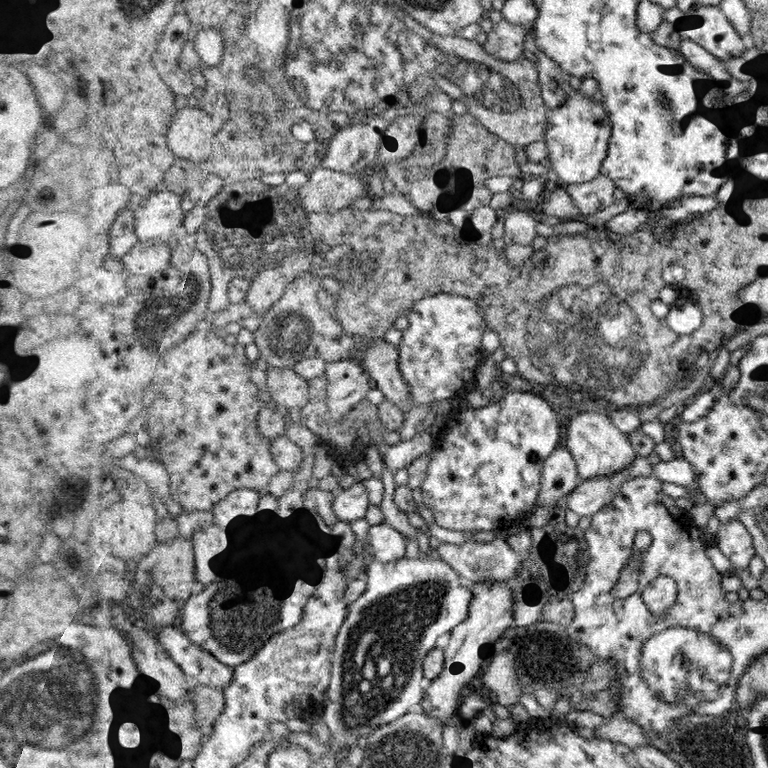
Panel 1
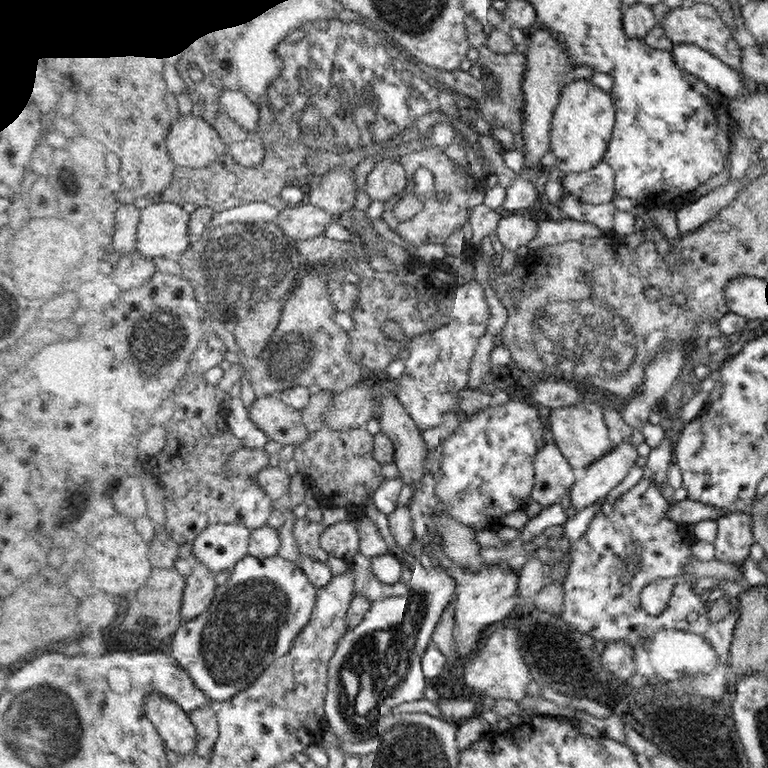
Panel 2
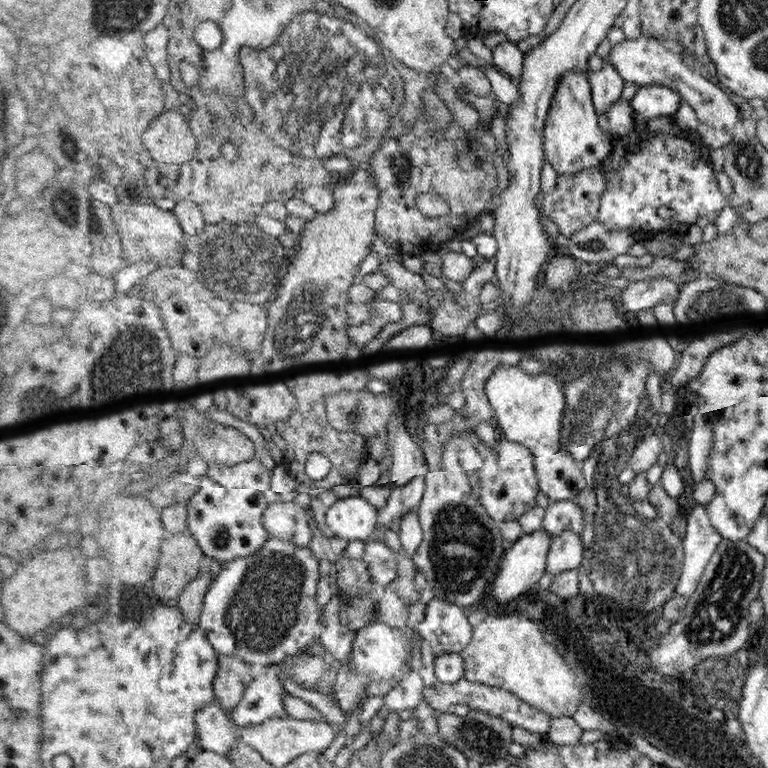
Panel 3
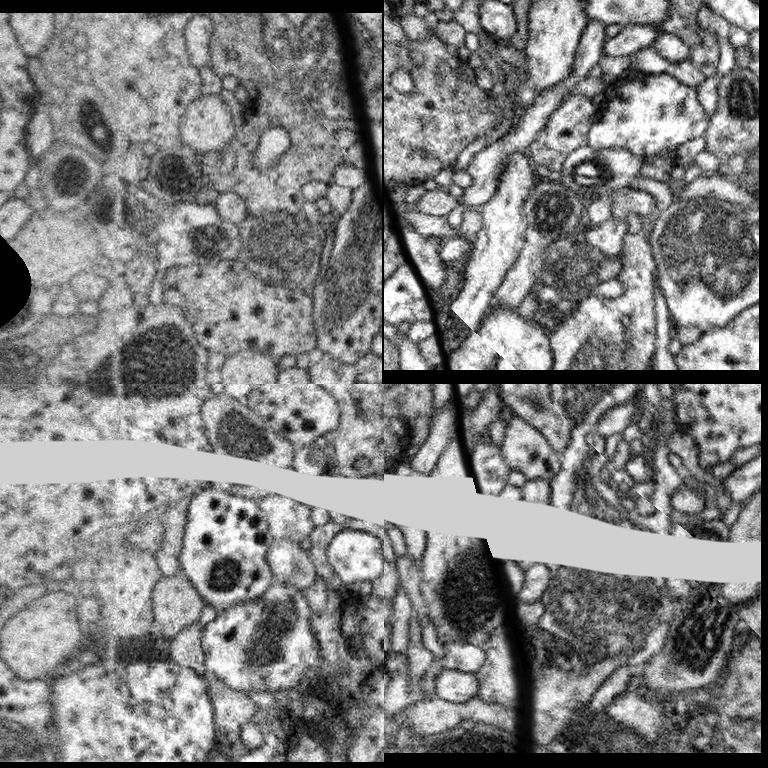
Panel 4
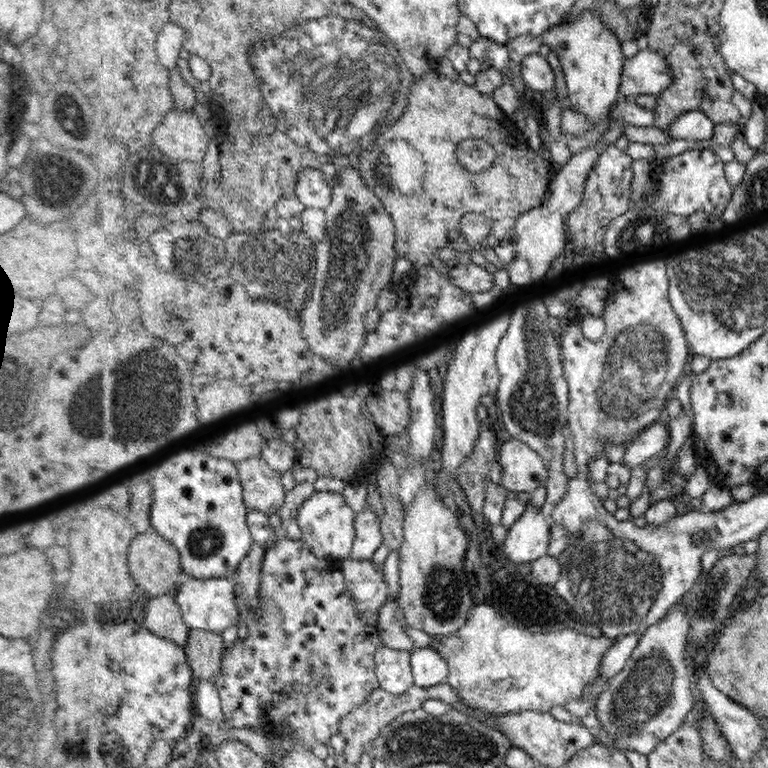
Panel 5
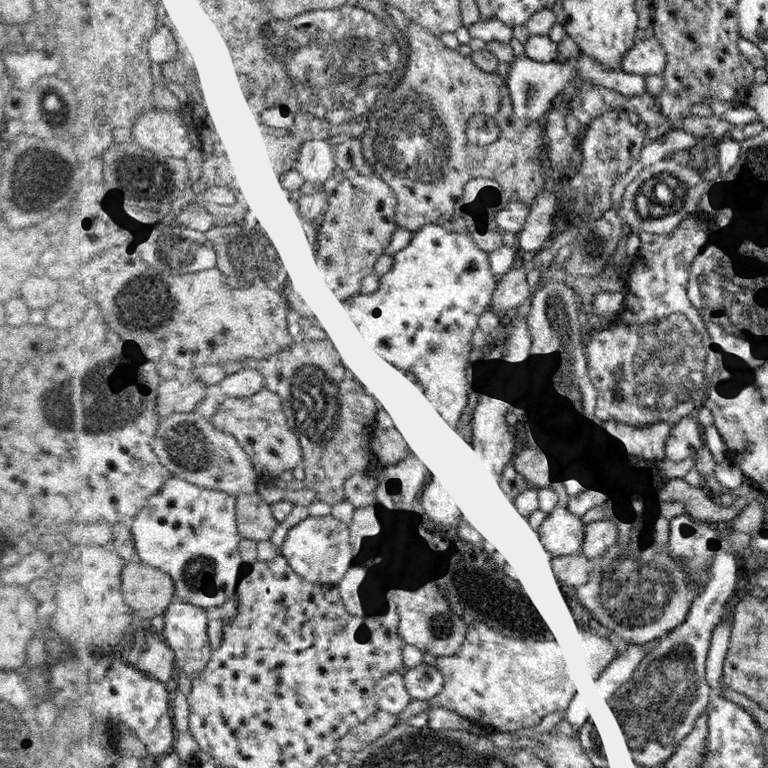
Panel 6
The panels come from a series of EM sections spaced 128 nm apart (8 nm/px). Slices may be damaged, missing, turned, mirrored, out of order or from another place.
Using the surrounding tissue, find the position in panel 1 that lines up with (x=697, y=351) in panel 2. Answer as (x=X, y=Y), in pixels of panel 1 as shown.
(x=699, y=355)

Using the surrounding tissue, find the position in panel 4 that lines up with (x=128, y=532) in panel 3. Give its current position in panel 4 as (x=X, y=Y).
(x=128, y=574)

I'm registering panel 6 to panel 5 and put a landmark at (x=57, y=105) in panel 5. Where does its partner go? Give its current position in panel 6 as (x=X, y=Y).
(x=48, y=104)

